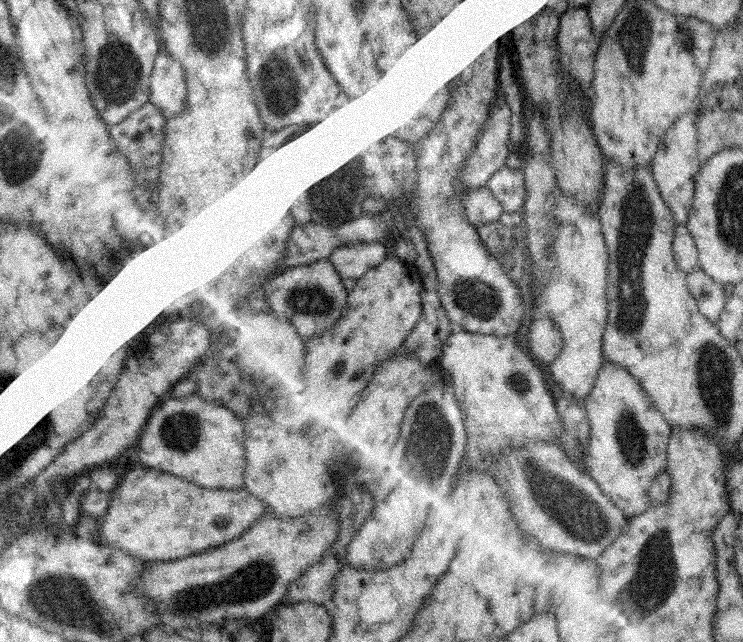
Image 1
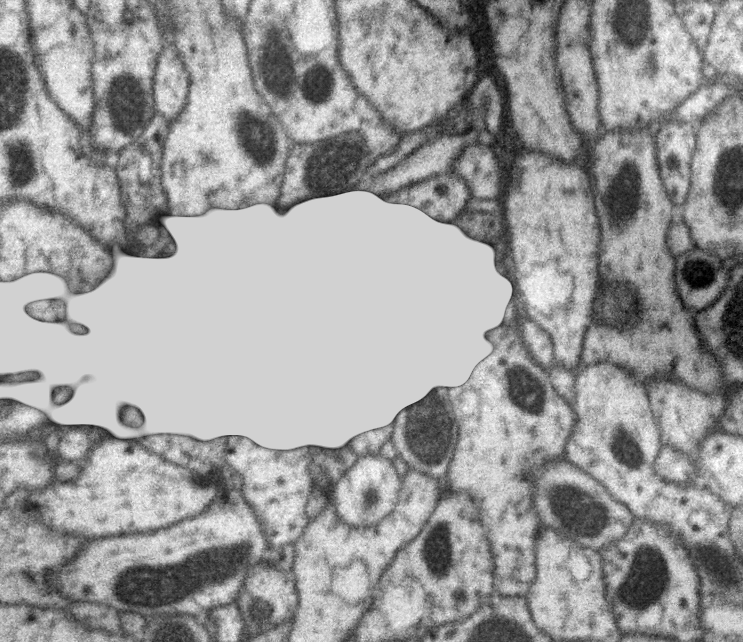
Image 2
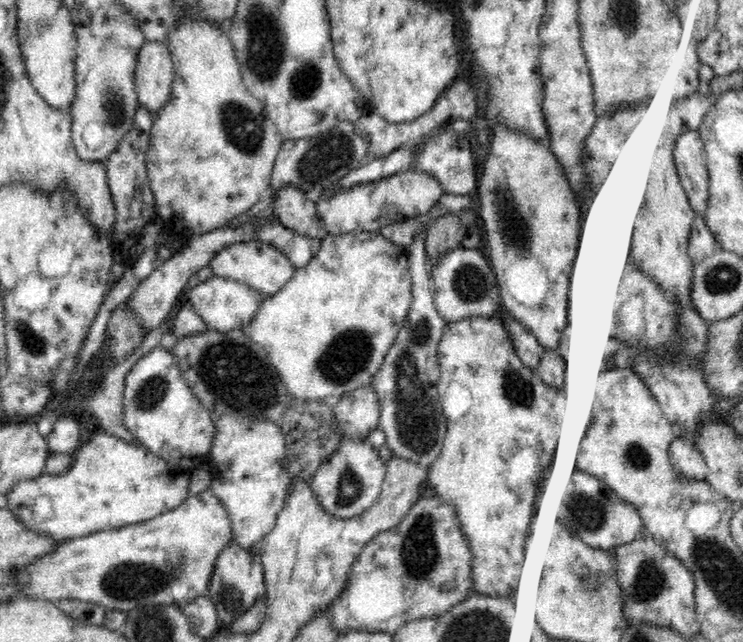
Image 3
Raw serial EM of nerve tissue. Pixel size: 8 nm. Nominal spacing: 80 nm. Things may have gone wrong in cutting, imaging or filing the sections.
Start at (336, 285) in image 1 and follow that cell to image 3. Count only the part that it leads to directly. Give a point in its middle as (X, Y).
(253, 263)

